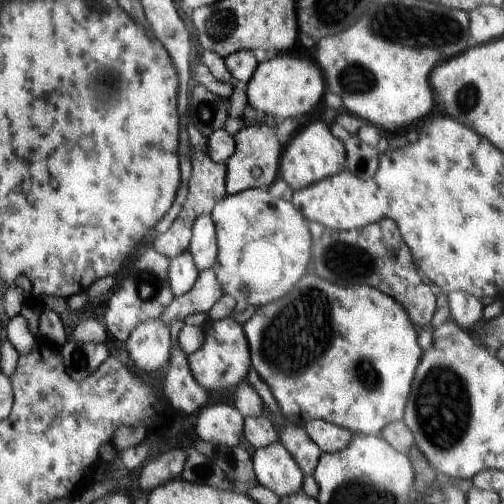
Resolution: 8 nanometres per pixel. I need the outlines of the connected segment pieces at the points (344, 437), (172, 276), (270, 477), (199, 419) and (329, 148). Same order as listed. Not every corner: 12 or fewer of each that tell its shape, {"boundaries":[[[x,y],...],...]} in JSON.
{"boundaries":[[[322,419],[302,426],[322,453],[344,450],[349,430]],[[187,250],[171,258],[167,277],[175,297],[186,294],[199,274]],[[282,443],[258,447],[258,484],[279,497],[302,492],[305,474]],[[207,404],[195,428],[203,441],[235,447],[244,417],[226,404]],[[324,122],[295,132],[279,160],[294,191],[345,170]]]}

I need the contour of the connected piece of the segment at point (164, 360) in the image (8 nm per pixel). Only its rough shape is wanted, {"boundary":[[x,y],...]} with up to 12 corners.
{"boundary":[[159,318],[126,341],[134,370],[157,374],[168,365],[169,327]]}

